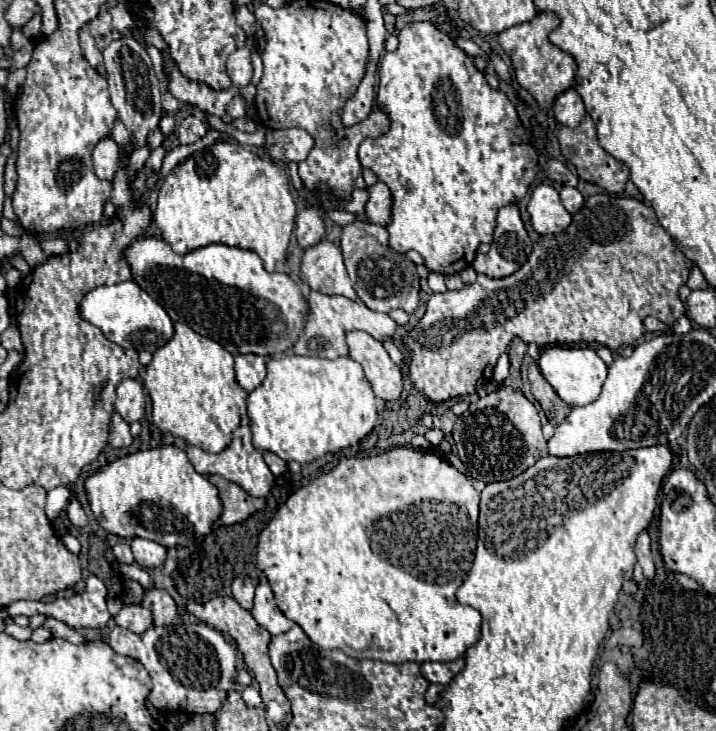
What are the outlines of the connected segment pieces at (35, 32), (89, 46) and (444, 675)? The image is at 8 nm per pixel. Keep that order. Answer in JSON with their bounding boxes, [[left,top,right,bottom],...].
[[22,14,42,39],[80,28,104,76],[420,658,464,684]]

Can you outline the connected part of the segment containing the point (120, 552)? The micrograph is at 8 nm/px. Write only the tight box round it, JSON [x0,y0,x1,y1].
[114,544,134,564]

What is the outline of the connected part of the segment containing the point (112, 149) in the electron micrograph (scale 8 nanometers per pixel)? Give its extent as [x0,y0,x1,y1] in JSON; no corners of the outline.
[92,136,118,180]

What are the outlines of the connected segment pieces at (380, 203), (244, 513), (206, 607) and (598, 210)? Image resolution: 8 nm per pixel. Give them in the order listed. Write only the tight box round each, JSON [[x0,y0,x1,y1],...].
[[366,182,392,224],[208,476,266,524],[186,596,288,706],[404,194,692,402]]

